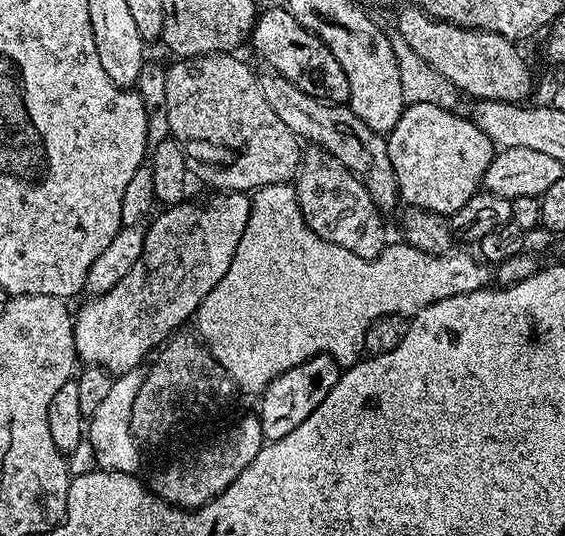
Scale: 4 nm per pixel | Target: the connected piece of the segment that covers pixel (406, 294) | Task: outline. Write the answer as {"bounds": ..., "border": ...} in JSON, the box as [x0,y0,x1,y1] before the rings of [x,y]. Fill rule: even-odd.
{"bounds":[195,183,490,394],"border":[[[292,183],[272,184],[266,188],[259,188],[252,193],[251,199],[253,205],[251,206],[251,214],[247,218],[247,230],[243,230],[243,238],[239,238],[239,247],[231,258],[231,266],[227,266],[227,274],[223,274],[223,278],[219,278],[219,286],[215,286],[215,290],[211,290],[211,294],[207,294],[207,298],[203,298],[203,302],[197,307],[195,317],[196,335],[200,337],[205,347],[209,349],[210,354],[219,362],[219,366],[223,366],[223,370],[230,376],[234,385],[240,391],[242,388],[245,392],[260,394],[279,374],[291,370],[291,366],[299,366],[303,360],[309,360],[313,356],[330,356],[335,358],[335,362],[342,366],[355,364],[362,359],[365,352],[367,326],[371,326],[371,322],[375,322],[375,318],[380,316],[412,318],[419,310],[431,306],[431,302],[451,298],[455,294],[474,292],[490,283],[490,265],[482,262],[476,255],[473,255],[474,257],[468,256],[467,253],[460,252],[460,250],[447,252],[443,256],[436,256],[435,254],[427,254],[423,250],[415,250],[407,243],[398,242],[398,244],[390,243],[373,260],[364,260],[355,254],[351,254],[351,250],[343,250],[343,246],[335,246],[331,241],[319,238],[319,234],[312,232],[303,218],[301,207],[297,201],[297,190]]]}

